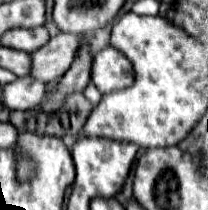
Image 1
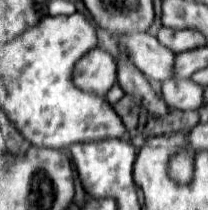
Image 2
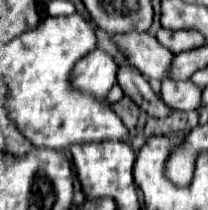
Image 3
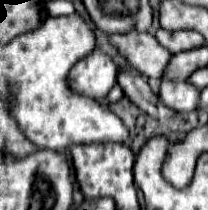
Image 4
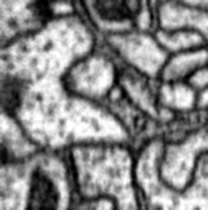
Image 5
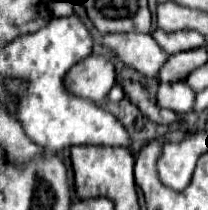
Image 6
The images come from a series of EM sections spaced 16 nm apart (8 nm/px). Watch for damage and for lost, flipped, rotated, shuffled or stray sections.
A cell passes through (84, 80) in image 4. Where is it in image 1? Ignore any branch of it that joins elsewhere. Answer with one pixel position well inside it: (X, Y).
(111, 71)

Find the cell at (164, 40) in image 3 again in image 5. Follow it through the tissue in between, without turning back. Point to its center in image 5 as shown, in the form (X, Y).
(178, 42)

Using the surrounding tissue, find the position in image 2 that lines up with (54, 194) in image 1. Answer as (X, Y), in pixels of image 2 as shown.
(153, 194)

